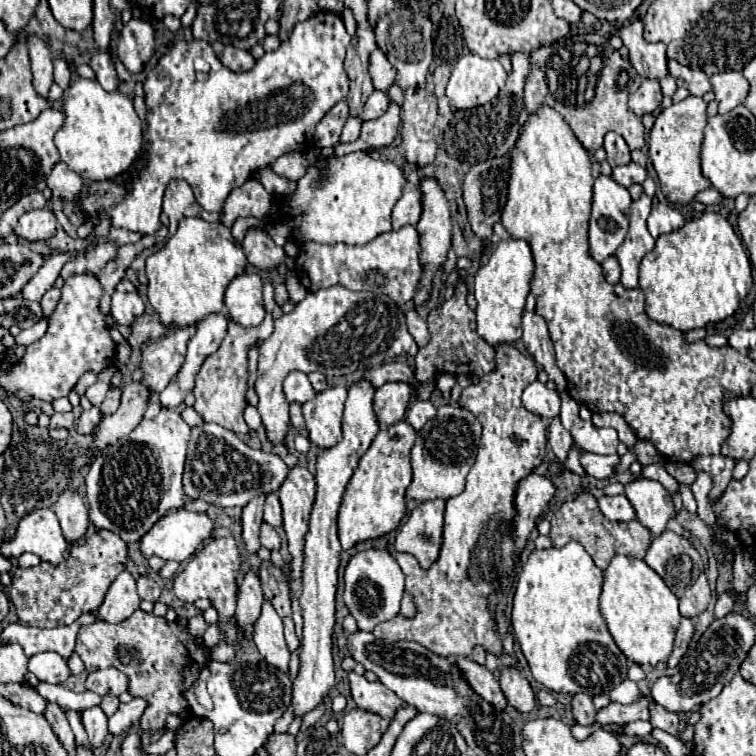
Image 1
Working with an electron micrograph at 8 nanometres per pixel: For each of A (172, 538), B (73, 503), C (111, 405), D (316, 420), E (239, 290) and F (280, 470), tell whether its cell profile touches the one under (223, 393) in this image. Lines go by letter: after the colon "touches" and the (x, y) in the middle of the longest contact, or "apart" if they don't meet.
A: apart
B: apart
C: apart
D: apart
E: touches (245, 325)
F: touches (224, 427)

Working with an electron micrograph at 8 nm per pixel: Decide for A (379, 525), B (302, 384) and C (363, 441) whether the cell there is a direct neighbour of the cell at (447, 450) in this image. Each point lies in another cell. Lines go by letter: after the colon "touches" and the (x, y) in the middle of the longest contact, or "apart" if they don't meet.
A: touches (411, 465)
B: apart
C: apart

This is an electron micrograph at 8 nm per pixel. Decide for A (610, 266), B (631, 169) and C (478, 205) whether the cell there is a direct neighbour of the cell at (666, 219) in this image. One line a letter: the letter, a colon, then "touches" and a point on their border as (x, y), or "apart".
A: apart
B: apart
C: apart

